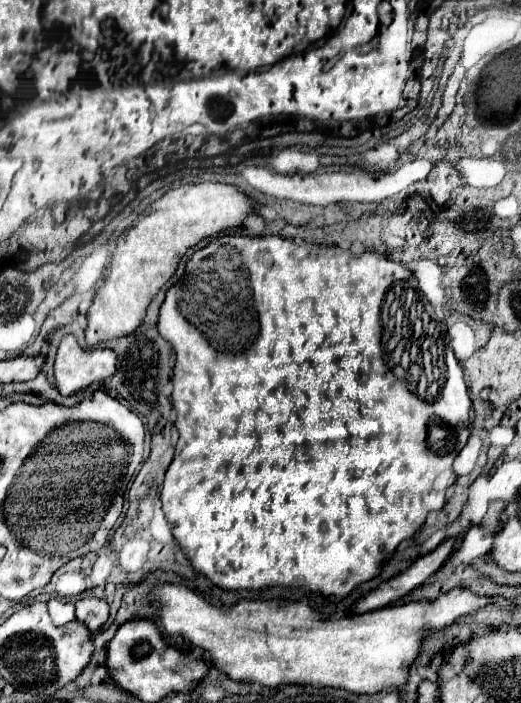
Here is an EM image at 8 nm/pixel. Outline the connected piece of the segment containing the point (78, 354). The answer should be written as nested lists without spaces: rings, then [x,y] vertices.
[[[66,336],[60,342],[56,364],[54,364],[54,378],[56,388],[62,396],[80,394],[90,384],[112,378],[118,370],[118,354],[110,348],[82,348],[76,336]]]

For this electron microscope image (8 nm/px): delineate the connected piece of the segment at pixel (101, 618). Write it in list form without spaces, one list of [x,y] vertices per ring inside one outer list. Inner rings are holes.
[[[80,598],[76,600],[76,618],[84,622],[90,630],[100,630],[110,616],[110,606],[100,598]]]

